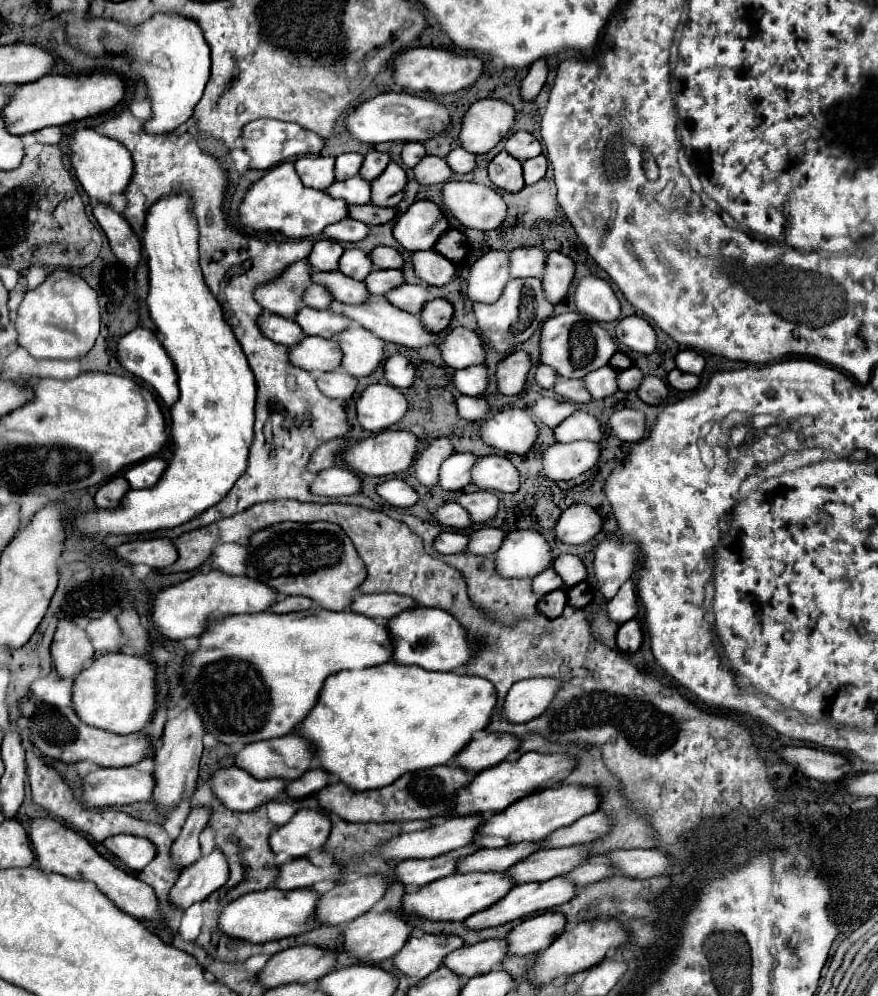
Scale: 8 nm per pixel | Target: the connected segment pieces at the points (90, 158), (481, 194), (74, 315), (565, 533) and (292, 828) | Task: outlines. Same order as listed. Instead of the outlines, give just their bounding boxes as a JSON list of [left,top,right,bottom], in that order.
[[71,129,133,205],[443,183,507,231],[17,269,99,359],[555,503,603,545],[271,809,331,857]]

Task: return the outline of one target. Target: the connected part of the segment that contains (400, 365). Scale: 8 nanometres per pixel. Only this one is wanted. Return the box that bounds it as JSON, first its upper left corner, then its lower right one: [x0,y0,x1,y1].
[385,355,415,389]

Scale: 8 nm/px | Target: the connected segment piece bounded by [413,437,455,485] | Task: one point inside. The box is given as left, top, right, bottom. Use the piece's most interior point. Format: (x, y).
(426, 467)

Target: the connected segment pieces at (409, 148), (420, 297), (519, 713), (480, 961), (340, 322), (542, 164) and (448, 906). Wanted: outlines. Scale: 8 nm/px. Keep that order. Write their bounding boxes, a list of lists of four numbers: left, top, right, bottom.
[[401,143,427,167],[385,283,429,315],[505,677,561,723],[445,939,509,979],[295,307,351,337],[523,155,547,185],[403,873,515,921]]

